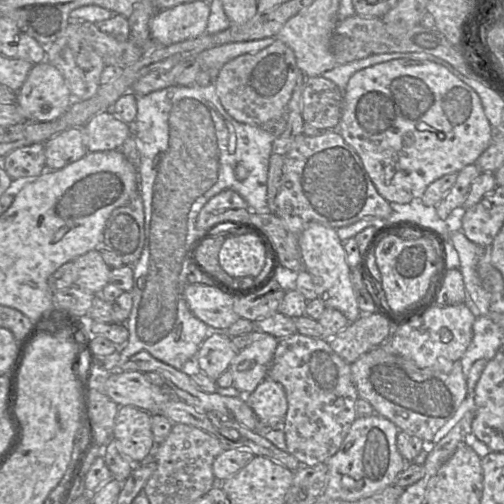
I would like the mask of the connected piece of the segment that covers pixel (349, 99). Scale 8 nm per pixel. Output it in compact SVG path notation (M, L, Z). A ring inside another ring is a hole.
M407 58L366 67L350 77L343 92L338 132L359 155L378 193L389 203L396 204L421 198L432 182L474 164L493 138L493 128L472 87L441 64Z

